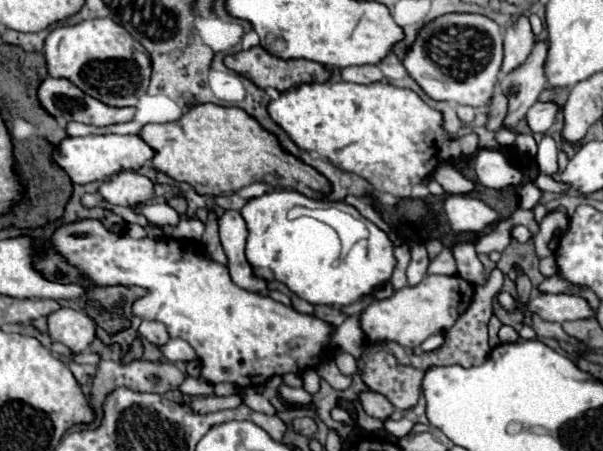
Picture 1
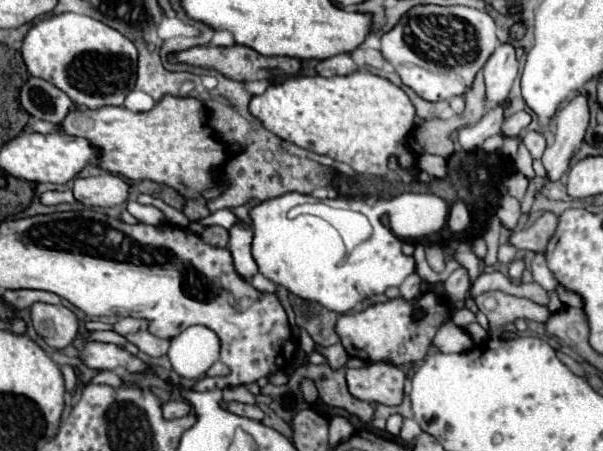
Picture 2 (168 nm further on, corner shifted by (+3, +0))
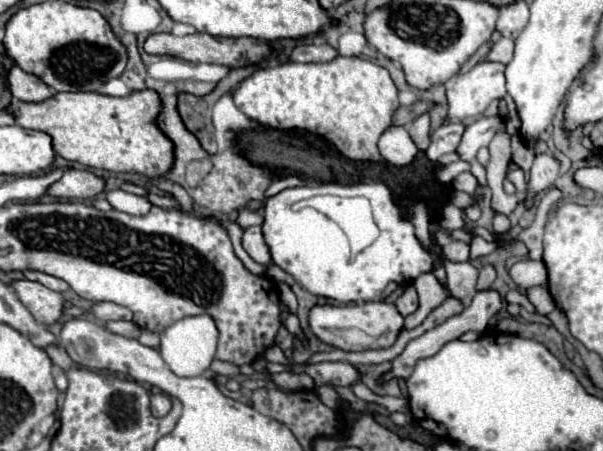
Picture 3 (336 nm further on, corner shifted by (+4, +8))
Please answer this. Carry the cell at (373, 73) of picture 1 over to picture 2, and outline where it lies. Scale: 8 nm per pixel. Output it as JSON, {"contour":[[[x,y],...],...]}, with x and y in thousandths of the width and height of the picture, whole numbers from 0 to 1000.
{"contour":[[[562,120],[562,124],[549,124],[542,133],[532,133],[522,146],[522,155],[529,169],[572,169],[572,164],[589,160],[592,146],[575,120]]]}

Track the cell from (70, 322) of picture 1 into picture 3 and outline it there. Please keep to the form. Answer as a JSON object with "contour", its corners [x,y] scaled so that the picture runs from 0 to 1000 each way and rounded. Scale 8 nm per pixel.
{"contour":[[[30,621],[20,630],[20,639],[60,714],[83,723],[103,705],[106,661],[96,647],[80,643],[76,634],[63,625],[46,625],[46,621]]]}

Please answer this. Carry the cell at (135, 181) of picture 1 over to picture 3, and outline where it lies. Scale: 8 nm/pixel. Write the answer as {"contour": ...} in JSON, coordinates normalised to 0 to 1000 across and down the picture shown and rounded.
{"contour":[[[109,377],[103,399],[83,417],[83,435],[96,439],[123,439],[146,443],[176,421],[172,395],[146,381],[146,377]]]}

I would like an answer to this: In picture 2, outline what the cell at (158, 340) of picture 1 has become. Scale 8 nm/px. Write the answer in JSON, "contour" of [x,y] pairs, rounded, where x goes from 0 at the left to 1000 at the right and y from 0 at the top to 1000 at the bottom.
{"contour":[[[201,705],[187,718],[187,732],[194,741],[221,741],[221,736],[231,736],[231,732],[244,732],[244,714],[234,710],[234,705]]]}

